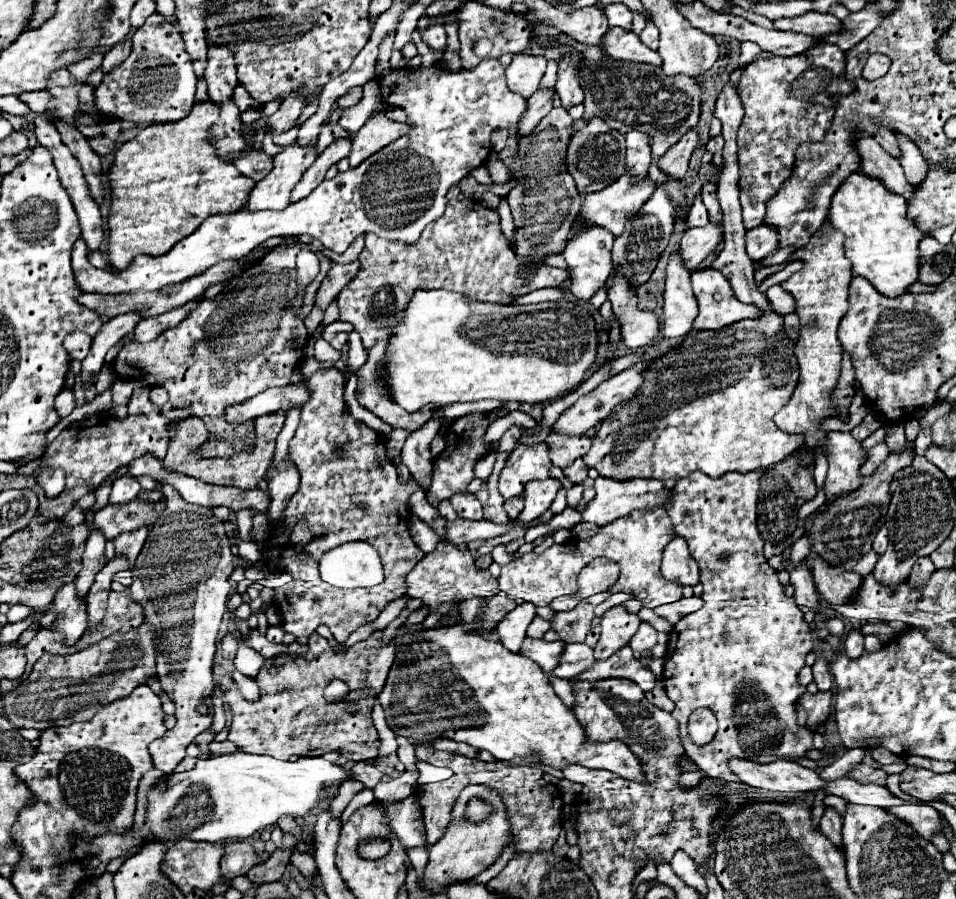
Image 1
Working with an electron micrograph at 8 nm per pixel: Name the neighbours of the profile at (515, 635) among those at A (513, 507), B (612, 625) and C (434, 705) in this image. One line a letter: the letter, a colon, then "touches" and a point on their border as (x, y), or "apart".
A: apart
B: apart
C: touches (504, 645)

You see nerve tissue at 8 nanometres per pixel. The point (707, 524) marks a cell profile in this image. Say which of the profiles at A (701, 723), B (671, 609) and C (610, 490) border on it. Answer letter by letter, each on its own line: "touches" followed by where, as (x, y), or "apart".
A: touches (688, 723)
B: touches (692, 612)
C: touches (669, 498)

